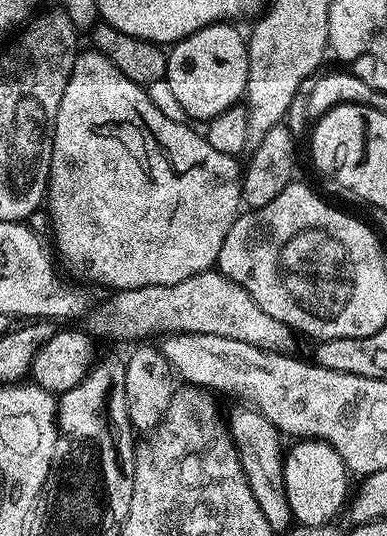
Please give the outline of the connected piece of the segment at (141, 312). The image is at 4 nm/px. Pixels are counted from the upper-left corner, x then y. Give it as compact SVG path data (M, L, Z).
M214 268L188 276L188 280L180 280L180 284L119 290L109 296L111 298L99 310L91 309L84 318L85 329L99 339L140 338L162 330L163 335L196 332L208 336L228 336L228 340L244 340L262 350L286 352L291 349L291 328L276 320L276 316L264 312L264 308L260 308L260 304L256 304L256 300L252 300L240 284Z

